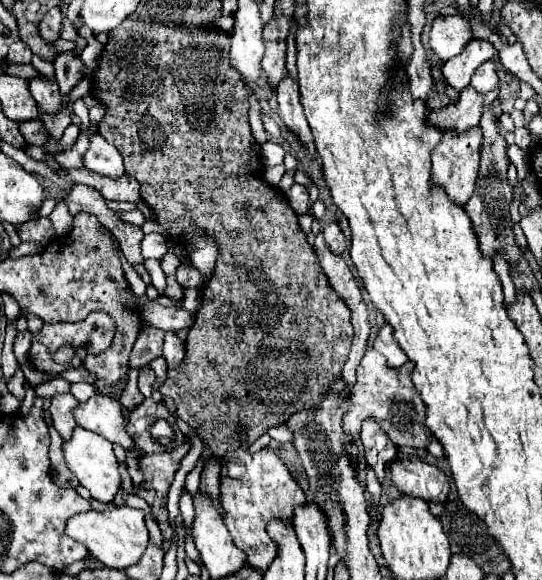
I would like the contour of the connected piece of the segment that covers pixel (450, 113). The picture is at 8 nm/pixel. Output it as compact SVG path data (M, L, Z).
M467 86L461 90L459 98L455 102L449 102L445 108L429 112L429 122L445 128L455 128L457 132L467 130L469 126L477 124L477 118L481 118L481 110L485 104L493 102L499 96L499 86L487 94L477 92L473 86Z

